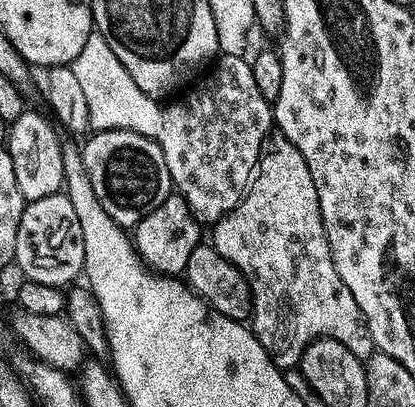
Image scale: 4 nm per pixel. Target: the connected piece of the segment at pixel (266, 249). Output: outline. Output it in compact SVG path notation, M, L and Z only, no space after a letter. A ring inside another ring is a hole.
M275 136L270 139L269 149L260 158L256 173L249 189L247 197L243 199L241 205L234 212L222 218L214 227L215 239L213 245L216 250L220 251L227 260L237 266L240 271L248 278L251 285L251 293L253 295L253 317L251 326L253 332L259 341L266 341L267 334L271 334L279 325L284 322L286 326L283 342L286 345L282 348L279 358L277 354L277 362L283 368L295 368L303 361L303 351L311 345L312 341L317 338L332 338L341 344L345 344L345 348L349 348L349 352L353 352L353 356L364 360L375 357L377 353L377 343L373 337L373 333L366 326L366 320L362 316L362 310L357 306L357 301L354 300L353 294L349 292L349 288L342 283L341 277L337 274L337 269L334 268L333 256L330 252L330 242L327 239L325 224L323 223L323 213L321 212L321 204L319 203L319 189L311 175L311 169L307 167L305 156L289 141L282 136ZM279 278L283 278L283 291L277 290L279 286Z

